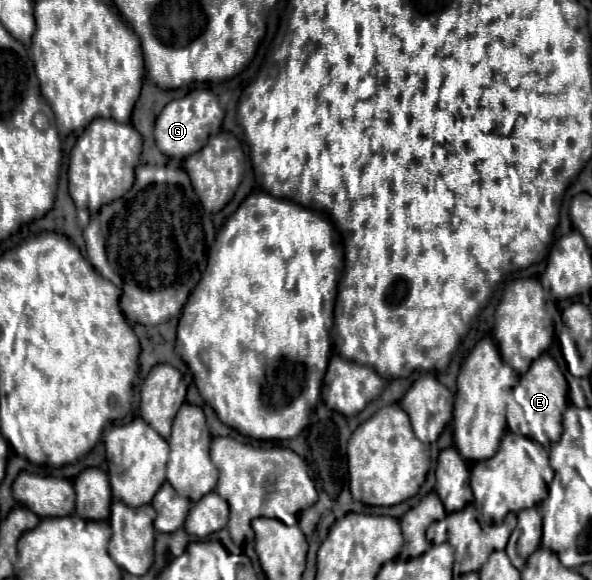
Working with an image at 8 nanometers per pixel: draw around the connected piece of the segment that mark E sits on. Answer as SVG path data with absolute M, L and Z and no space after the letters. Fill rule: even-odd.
M542 354L532 362L530 370L519 378L518 386L512 389L506 404L508 429L539 442L545 448L559 440L562 433L562 412L568 406L568 384L564 374L552 356Z

